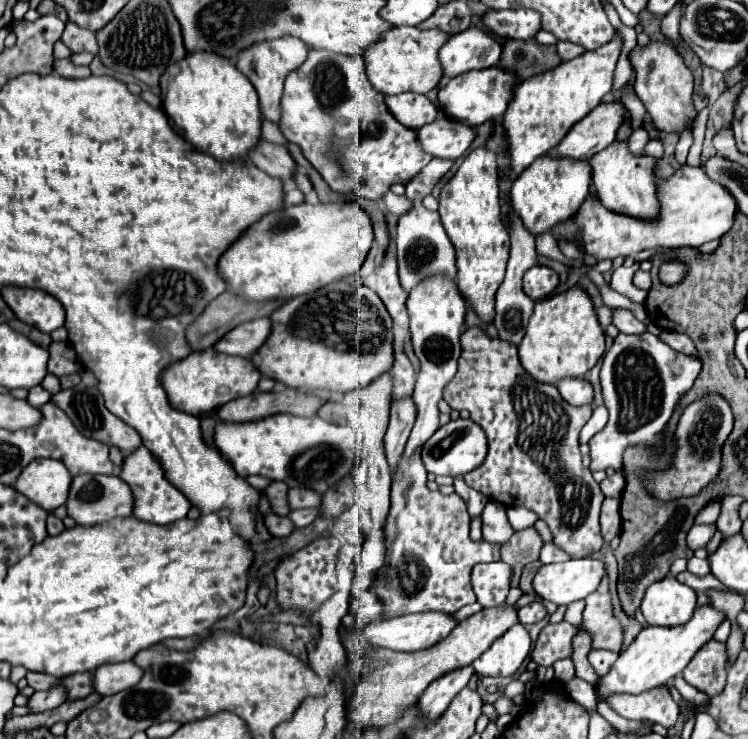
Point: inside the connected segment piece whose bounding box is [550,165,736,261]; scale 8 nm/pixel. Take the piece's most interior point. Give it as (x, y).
(693, 210)

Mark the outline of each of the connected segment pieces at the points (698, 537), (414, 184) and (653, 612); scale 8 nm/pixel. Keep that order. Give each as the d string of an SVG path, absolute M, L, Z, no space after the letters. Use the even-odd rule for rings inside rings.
M710 523L710 525L694 525L690 531L688 531L688 547L692 551L700 549L700 547L706 547L706 543L712 539L712 535L716 533L716 525Z
M432 159L408 185L406 185L406 197L412 203L420 203L426 195L430 195L432 187L438 183L438 179L452 167L452 161L444 159Z
M668 575L646 589L642 615L650 625L682 625L696 611L696 593L688 585Z

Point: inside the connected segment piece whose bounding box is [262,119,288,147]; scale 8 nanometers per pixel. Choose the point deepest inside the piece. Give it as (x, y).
(270, 132)

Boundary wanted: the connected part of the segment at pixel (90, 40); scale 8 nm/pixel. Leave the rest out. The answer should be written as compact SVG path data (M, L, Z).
M68 23L64 33L62 33L62 41L72 53L82 53L82 51L88 51L92 55L98 53L96 33L90 31L90 29L80 29L78 25Z

